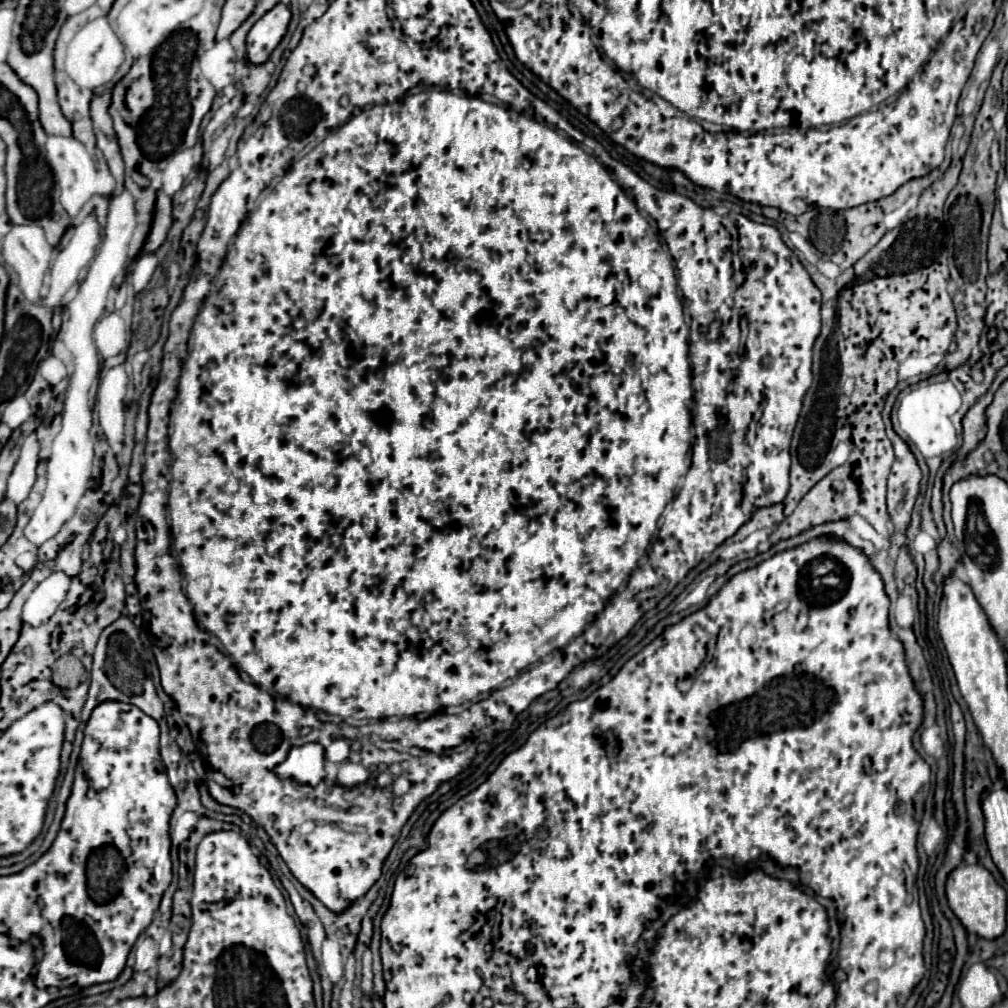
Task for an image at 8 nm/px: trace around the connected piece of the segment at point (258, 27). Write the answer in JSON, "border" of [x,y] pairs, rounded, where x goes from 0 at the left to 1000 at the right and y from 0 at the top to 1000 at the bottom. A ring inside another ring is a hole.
{"border":[[[276,4],[250,26],[244,40],[246,60],[250,63],[254,65],[262,63],[268,58],[268,54],[284,34],[286,22],[288,22],[288,10],[282,4]]]}

